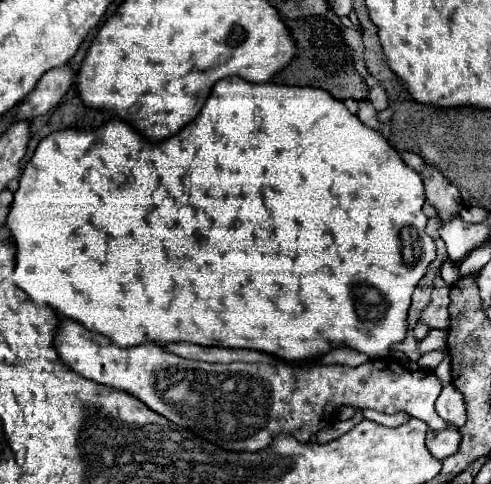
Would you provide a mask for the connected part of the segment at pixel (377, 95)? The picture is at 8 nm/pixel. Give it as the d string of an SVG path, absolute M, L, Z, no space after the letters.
M380 85L370 87L370 91L368 91L368 101L370 101L370 103L374 105L374 109L378 109L378 111L382 111L382 109L388 107L386 93L384 93L384 89L380 89Z

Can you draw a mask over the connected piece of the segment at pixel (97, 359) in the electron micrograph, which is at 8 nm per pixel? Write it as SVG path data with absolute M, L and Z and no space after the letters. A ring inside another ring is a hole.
M62 319L60 323L56 351L70 369L86 379L132 393L168 421L198 431L200 437L226 449L256 451L268 445L274 433L284 431L292 433L298 441L308 443L312 435L324 429L324 405L326 425L334 421L340 407L356 407L374 409L386 415L406 411L424 421L433 431L448 427L434 409L436 397L442 391L440 379L432 371L410 373L392 357L386 357L384 363L382 359L374 359L360 367L290 367L282 361L278 361L278 365L202 363L176 357L150 341L134 347L118 347L70 319Z

